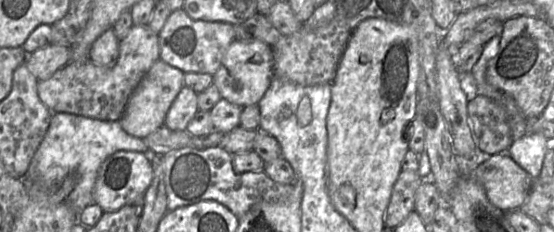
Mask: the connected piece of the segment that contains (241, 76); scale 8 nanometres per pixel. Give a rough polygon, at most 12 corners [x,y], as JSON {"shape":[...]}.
{"shape":[[235,40],[214,74],[223,99],[260,102],[274,78],[273,49]]}

